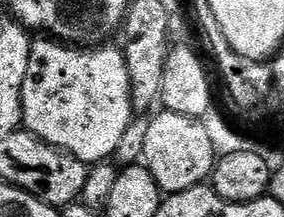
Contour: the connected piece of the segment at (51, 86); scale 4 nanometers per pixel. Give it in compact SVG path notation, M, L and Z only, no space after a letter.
M54 38L32 39L29 70L25 70L23 83L22 127L89 166L112 159L114 150L120 145L121 136L133 119L125 58L118 47L107 47L68 46Z

